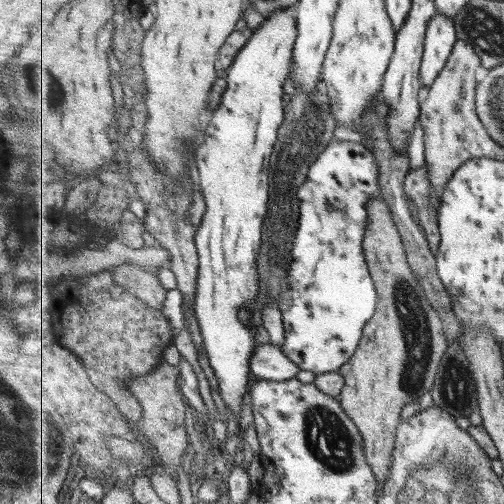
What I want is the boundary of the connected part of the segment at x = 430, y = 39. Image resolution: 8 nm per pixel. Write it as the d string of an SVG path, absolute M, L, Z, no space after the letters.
M435 14L426 32L423 64L420 70L424 86L431 87L443 72L458 39L455 18Z

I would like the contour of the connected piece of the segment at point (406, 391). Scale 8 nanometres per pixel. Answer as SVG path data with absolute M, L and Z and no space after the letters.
M380 197L370 205L370 225L367 230L367 237L364 241L367 263L370 267L370 274L378 288L378 308L374 317L365 325L362 333L362 341L359 342L356 354L343 365L339 372L345 378L341 403L347 414L355 420L363 434L363 444L367 446L367 462L371 462L371 468L378 479L378 494L383 496L383 490L387 480L391 476L393 466L393 450L395 450L395 436L397 426L401 424L401 412L403 406L409 402L418 402L423 394L431 394L435 386L435 377L439 374L443 357L448 350L448 341L443 331L441 314L437 308L432 306L427 290L418 282L408 264L409 256L402 242L398 226L395 225L389 207L384 202L385 198Z

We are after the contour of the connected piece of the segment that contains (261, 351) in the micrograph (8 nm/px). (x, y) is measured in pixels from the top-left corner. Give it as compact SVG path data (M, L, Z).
M261 344L251 358L251 370L259 379L289 381L298 378L300 368L276 345Z

